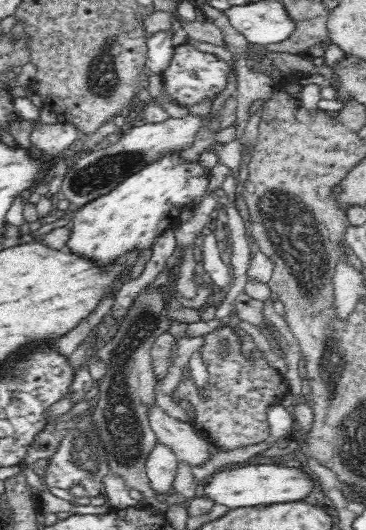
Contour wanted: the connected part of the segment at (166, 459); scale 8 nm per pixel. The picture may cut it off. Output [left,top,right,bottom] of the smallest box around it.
[145,440,179,496]

